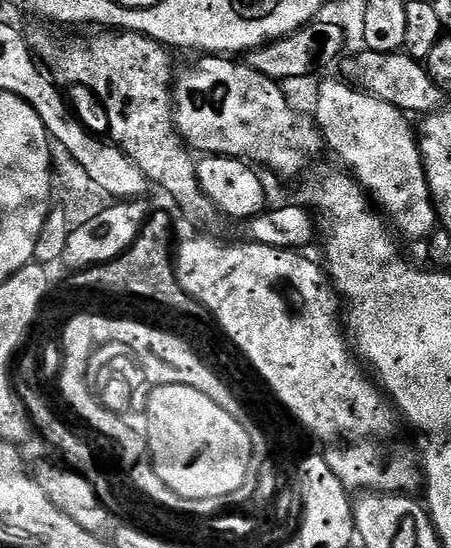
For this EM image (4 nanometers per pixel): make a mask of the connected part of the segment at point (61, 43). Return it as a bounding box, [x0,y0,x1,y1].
[32,31,224,236]

